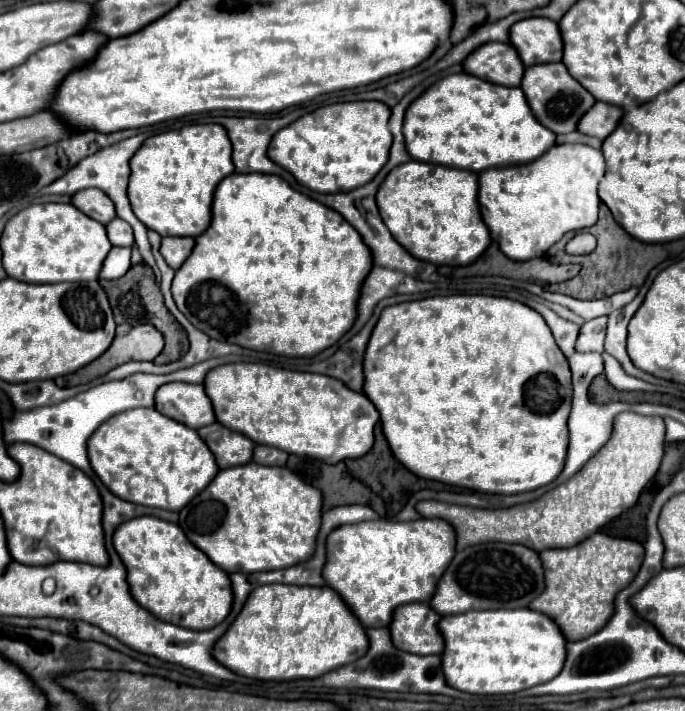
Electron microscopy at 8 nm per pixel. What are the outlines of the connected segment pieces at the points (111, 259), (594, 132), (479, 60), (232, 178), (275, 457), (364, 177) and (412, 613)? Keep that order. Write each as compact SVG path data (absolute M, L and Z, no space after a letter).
M111 247L107 259L105 259L103 267L101 267L99 279L113 281L113 279L123 277L131 267L129 257L131 257L131 249L129 247Z
M595 103L595 107L591 107L591 111L587 111L587 115L583 115L583 119L579 119L579 131L597 139L605 139L619 123L623 115L621 107L615 107L611 103Z
M501 41L479 45L467 55L463 67L475 77L505 87L519 87L525 71L515 47Z
M231 173L219 183L211 225L195 239L187 261L173 279L177 309L205 335L247 349L311 357L337 343L357 319L361 283L373 267L361 235L333 209L295 191L285 179L265 173Z
M257 445L255 453L253 453L253 461L255 463L263 463L263 465L279 465L283 467L287 461L287 453L275 447L267 447L267 445Z
M347 101L325 105L299 117L295 123L283 127L283 131L279 131L279 135L275 135L275 139L271 141L267 155L273 163L287 169L303 187L309 187L311 191L319 193L351 191L355 187L369 183L387 163L393 141L393 135L387 125L389 115L391 115L389 107L383 105L381 101Z
M407 603L395 609L389 631L395 647L413 655L441 655L443 637L437 629L439 615L427 603Z

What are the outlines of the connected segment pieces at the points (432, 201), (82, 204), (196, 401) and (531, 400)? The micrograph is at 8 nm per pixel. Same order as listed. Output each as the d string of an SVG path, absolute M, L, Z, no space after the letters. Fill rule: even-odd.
M421 161L401 163L381 183L377 207L391 235L421 261L437 266L471 265L491 243L477 205L477 175L471 171Z
M83 189L79 193L75 193L71 197L71 203L79 209L79 211L87 211L85 215L89 215L91 219L107 225L111 219L115 219L115 205L113 201L101 191L101 189Z
M165 383L155 393L155 409L191 429L215 423L213 405L203 385Z
M449 295L409 301L385 307L367 345L363 357L363 373L365 385L363 393L371 399L371 403L381 413L381 425L385 439L393 451L393 455L415 475L423 479L435 479L441 483L465 487L479 493L495 493L495 495L513 495L525 493L539 487L549 485L555 475L561 473L567 455L567 417L571 409L571 371L567 359L561 355L551 329L547 327L545 319L531 307L511 301L505 297L490 295Z

